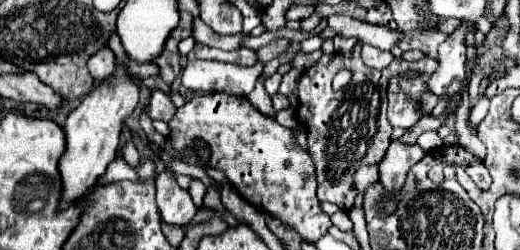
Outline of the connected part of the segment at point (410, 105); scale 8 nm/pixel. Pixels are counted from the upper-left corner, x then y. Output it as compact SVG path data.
M389 81L387 97L389 97L387 117L389 117L389 123L391 123L393 129L397 129L397 127L407 129L407 127L413 127L419 121L421 115L417 111L417 101L405 97L399 87L391 87L391 81Z

